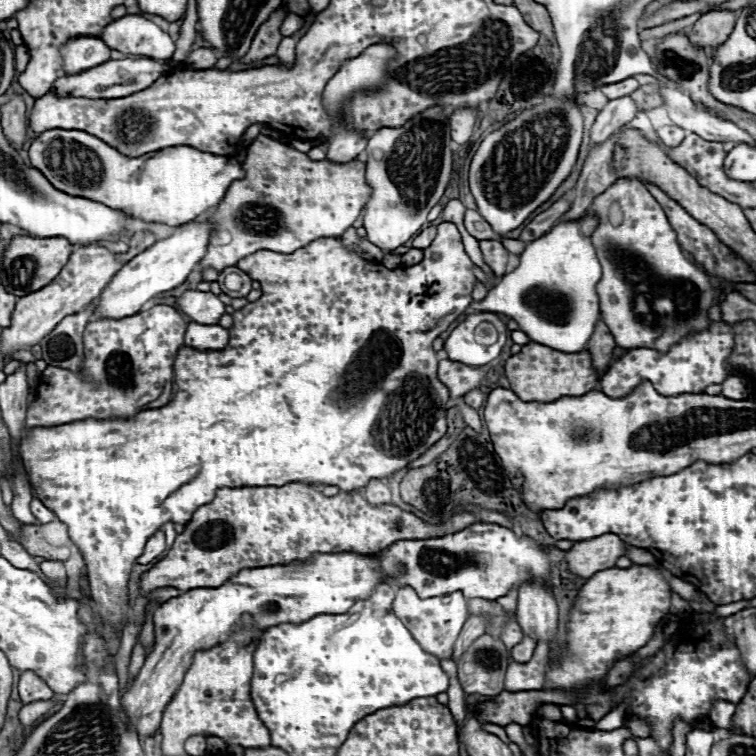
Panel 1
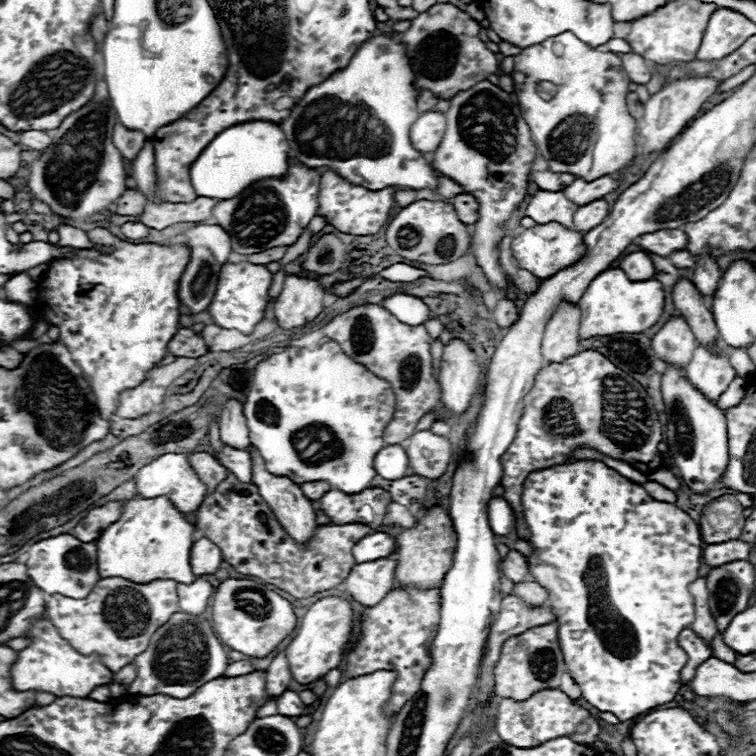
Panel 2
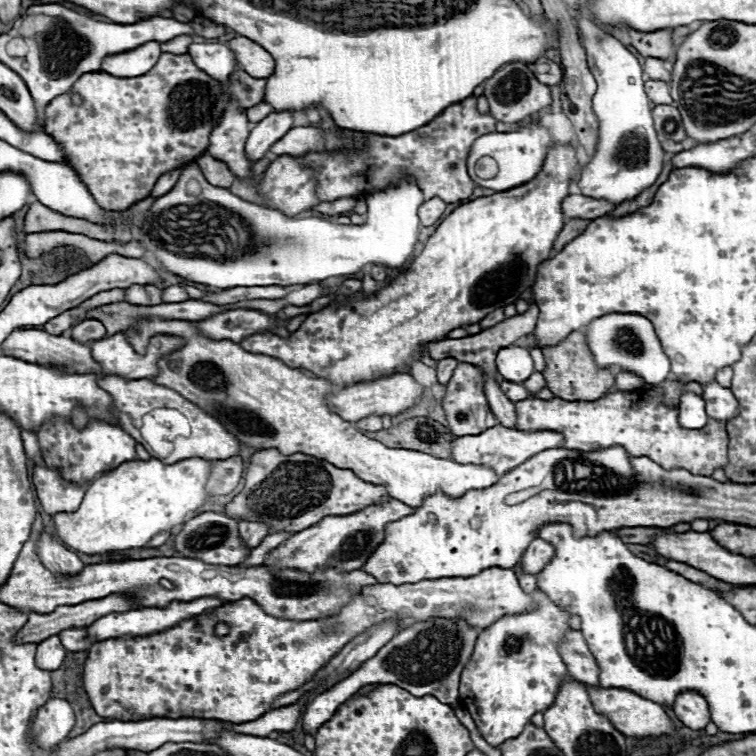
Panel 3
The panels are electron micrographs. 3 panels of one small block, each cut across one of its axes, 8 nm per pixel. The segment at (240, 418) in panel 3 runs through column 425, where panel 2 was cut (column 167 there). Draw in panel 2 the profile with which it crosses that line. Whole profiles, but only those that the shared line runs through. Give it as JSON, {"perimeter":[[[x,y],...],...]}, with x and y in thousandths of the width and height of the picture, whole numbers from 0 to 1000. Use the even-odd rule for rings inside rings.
{"perimeter":[[[214,601],[206,608],[201,608],[198,614],[188,616],[183,622],[183,627],[177,630],[180,638],[180,648],[185,656],[190,659],[206,659],[206,656],[220,656],[238,677],[257,677],[262,675],[262,669],[270,661],[272,653],[272,643],[262,635],[259,624],[254,622],[251,611],[249,611],[249,601]]]}

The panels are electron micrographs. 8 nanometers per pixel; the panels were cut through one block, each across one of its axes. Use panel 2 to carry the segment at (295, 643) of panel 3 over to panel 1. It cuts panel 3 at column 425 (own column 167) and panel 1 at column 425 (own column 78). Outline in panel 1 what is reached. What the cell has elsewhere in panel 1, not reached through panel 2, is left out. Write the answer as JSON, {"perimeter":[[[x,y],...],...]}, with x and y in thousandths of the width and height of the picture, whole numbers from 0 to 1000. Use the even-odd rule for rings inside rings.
{"perimeter":[[[534,775],[534,778],[524,780],[524,791],[519,796],[519,807],[521,807],[521,812],[526,817],[532,817],[532,823],[545,836],[550,849],[566,865],[574,865],[579,873],[598,870],[601,849],[603,849],[614,823],[619,820],[616,791],[608,783],[590,786],[590,788],[574,788],[574,791],[553,791],[553,786],[542,775]]]}

